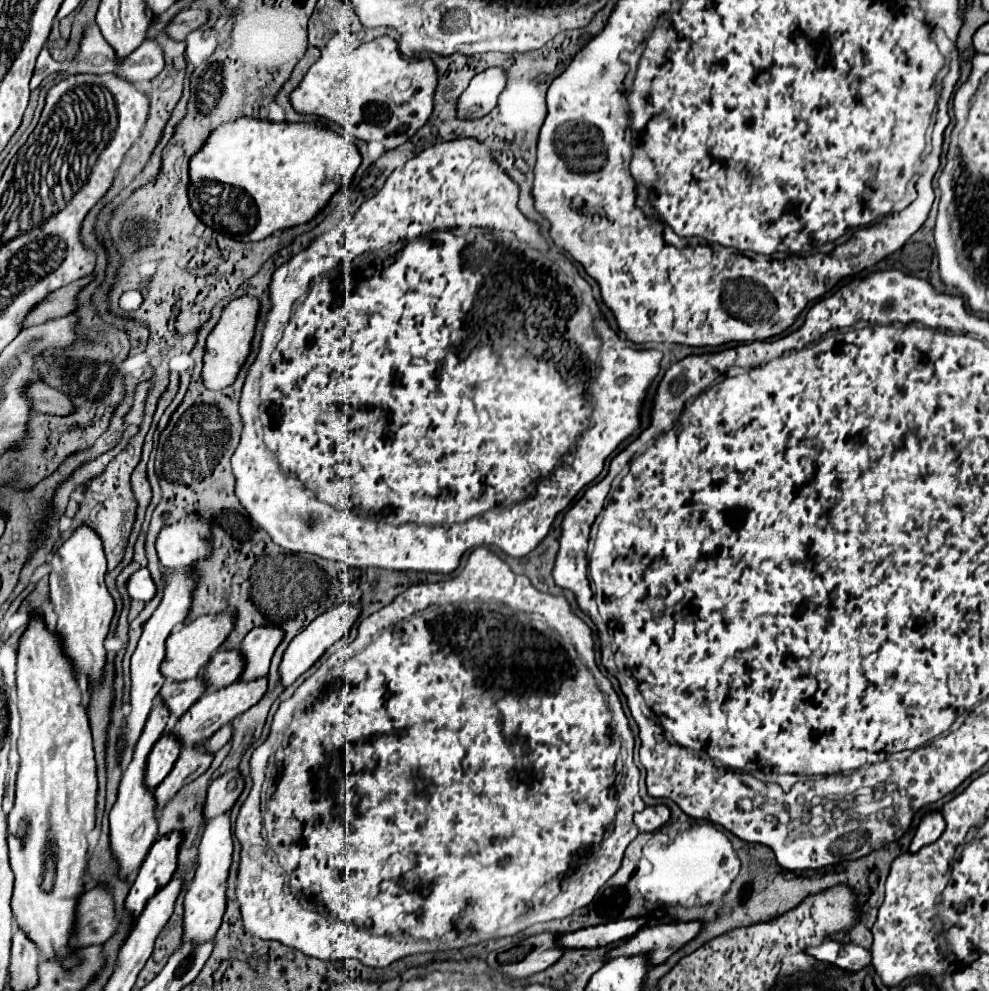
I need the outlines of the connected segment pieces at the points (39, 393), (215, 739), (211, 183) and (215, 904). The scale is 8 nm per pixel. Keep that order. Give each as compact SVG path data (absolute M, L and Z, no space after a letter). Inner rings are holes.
M44 382L32 384L32 386L28 388L28 396L30 396L32 408L34 408L36 412L54 414L54 416L68 416L68 414L74 412L72 400L70 400L66 394L54 390L54 388L50 388L50 386L46 386Z
M228 724L228 726L222 726L208 742L206 742L206 746L208 746L208 750L212 750L212 752L218 752L230 738L232 738L232 724Z
M238 118L220 126L190 162L190 204L214 232L240 242L258 242L276 230L310 222L330 198L350 186L362 156L344 136L320 124L276 124Z
M230 810L212 818L206 824L204 836L200 840L200 854L198 854L198 870L196 876L186 892L184 898L184 942L204 942L214 938L216 930L220 928L224 910L226 910L226 878L232 864L232 830L230 830Z

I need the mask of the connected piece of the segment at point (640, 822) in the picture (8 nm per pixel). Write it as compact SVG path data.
M648 806L634 816L634 822L636 822L638 830L654 832L654 830L662 828L668 822L668 818L670 818L670 810L666 806Z

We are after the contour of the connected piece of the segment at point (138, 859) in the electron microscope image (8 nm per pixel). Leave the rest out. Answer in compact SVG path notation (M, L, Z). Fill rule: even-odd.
M158 698L150 710L150 716L148 716L146 726L142 730L142 736L134 746L132 762L128 764L128 768L122 774L122 780L118 786L118 800L116 800L114 808L110 810L110 844L112 844L114 854L118 856L120 874L128 876L128 878L132 878L134 872L140 868L142 860L146 858L146 854L148 854L148 850L158 834L158 814L156 814L158 808L154 802L154 792L144 784L144 772L146 772L148 754L150 754L152 746L156 744L156 740L162 736L166 722L168 722L168 716L170 716L170 712L168 712L166 704Z

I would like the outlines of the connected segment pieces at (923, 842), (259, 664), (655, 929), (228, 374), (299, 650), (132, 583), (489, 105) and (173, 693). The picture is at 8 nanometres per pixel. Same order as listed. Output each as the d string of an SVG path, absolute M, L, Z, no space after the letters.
M934 812L934 814L924 816L918 830L916 830L916 836L914 836L912 844L910 844L910 852L916 854L922 846L928 846L928 844L936 842L940 838L940 834L944 832L944 828L946 828L946 824L944 824L942 814Z
M256 626L252 628L246 638L242 640L242 654L248 662L248 668L244 668L244 674L240 680L252 680L268 674L270 660L274 656L274 650L284 638L284 630L280 626Z
M678 922L678 924L658 924L644 926L632 938L622 942L618 948L608 952L608 958L648 954L652 964L666 962L676 950L684 948L702 930L702 922Z
M240 296L232 300L224 312L212 334L208 336L206 354L204 354L204 384L212 390L222 390L234 384L240 368L252 350L252 338L256 330L256 320L260 312L260 300L254 296Z
M342 602L338 604L334 610L328 610L324 614L320 614L320 618L316 618L304 632L300 632L288 646L282 664L280 664L280 678L284 682L284 686L290 686L300 674L304 674L308 668L314 666L314 662L334 644L338 642L342 636L348 634L348 630L352 628L352 624L356 622L356 618L360 616L362 608L358 604L350 604L350 602Z
M146 568L132 574L132 578L128 580L128 594L132 596L132 600L144 600L144 602L150 602L156 596L156 584Z
M492 66L472 78L468 90L460 96L458 114L460 118L480 118L492 112L498 104L498 96L506 88L506 70L502 66Z
M196 676L196 678L190 678L190 680L182 680L182 682L170 682L170 684L166 682L162 686L162 690L160 690L160 696L168 702L170 712L176 714L176 716L180 716L204 692L206 692L206 684L204 684L202 676Z

